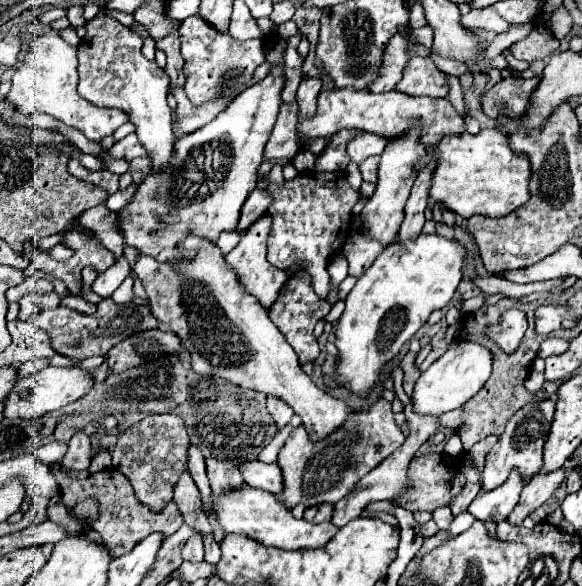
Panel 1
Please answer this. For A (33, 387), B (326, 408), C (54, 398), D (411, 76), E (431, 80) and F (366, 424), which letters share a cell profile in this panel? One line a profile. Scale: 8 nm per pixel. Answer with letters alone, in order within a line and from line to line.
A C
B
D E
F

